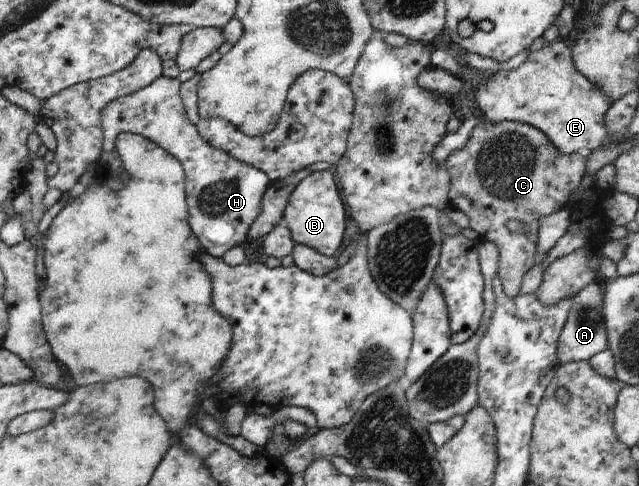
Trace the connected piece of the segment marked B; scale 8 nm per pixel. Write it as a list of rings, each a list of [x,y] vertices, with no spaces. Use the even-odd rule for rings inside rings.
[[[330,170],[315,171],[296,186],[283,211],[283,225],[288,228],[295,246],[312,248],[326,257],[334,257],[334,254],[340,250],[346,230],[347,214],[339,189]]]

